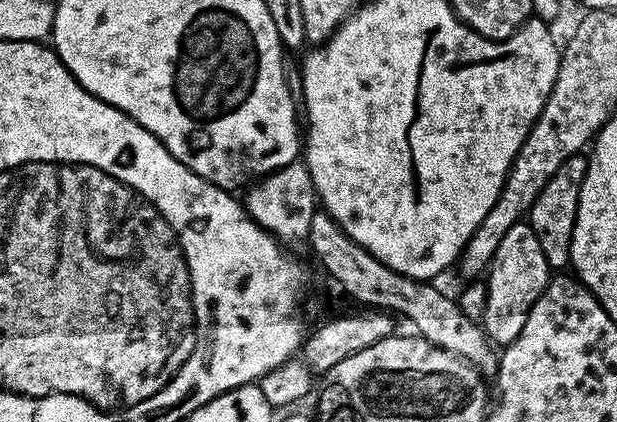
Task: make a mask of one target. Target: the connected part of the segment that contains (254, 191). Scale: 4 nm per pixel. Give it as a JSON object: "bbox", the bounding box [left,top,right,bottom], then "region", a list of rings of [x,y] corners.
{"bbox":[245,160,317,243],"region":[[[302,160],[290,162],[280,170],[274,170],[265,178],[260,178],[246,191],[245,209],[255,223],[280,243],[306,243],[309,236],[309,224],[317,213],[317,195],[313,176],[309,176],[307,163]]]}

